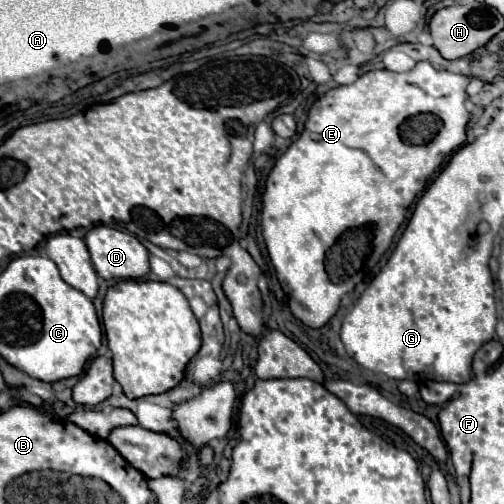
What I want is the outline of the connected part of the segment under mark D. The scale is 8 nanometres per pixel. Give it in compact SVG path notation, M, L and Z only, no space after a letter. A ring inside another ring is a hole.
M94 226L88 230L88 234L84 236L84 242L88 246L90 258L92 258L92 266L96 270L96 274L104 280L112 280L112 278L142 278L144 274L150 272L150 264L148 264L148 250L132 236L120 230L114 230L110 226Z

